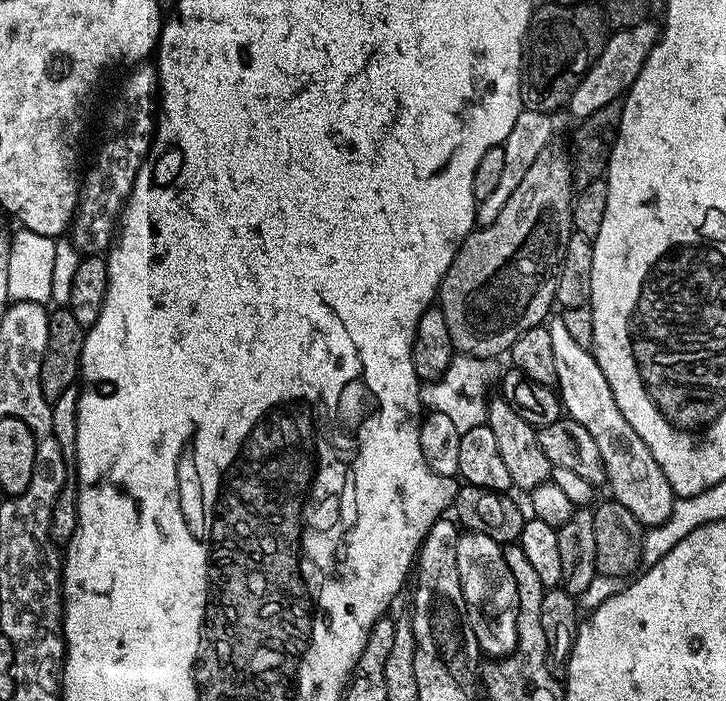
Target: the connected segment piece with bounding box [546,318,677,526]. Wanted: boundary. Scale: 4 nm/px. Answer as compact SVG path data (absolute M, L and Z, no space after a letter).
M563 319L551 320L547 321L546 327L554 349L555 387L567 419L578 422L578 426L586 426L594 442L598 442L606 484L612 487L614 499L626 506L641 526L666 522L666 518L672 516L672 508L677 501L670 482L666 482L666 474L662 474L658 462L654 462L654 454L650 454L646 442L634 434L634 426L622 418L622 410L618 410L618 402L614 402L614 393L610 391L610 382L606 382L606 374L602 374L595 356L589 349L574 342Z

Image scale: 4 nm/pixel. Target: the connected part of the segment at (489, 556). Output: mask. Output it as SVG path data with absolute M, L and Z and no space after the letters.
M461 531L458 538L458 578L468 607L468 621L485 657L503 658L518 642L518 586L501 544L490 534Z

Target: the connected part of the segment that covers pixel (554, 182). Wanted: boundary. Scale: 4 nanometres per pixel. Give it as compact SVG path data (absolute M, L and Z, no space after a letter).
M545 150L534 158L530 170L526 170L522 182L510 194L502 214L494 222L477 227L462 242L450 270L440 283L438 306L446 318L446 330L450 330L450 342L457 353L466 356L493 358L511 349L513 342L526 330L539 328L545 323L552 304L557 303L556 287L560 277L560 263L566 250L566 242L574 231L572 227L572 202L574 183L572 161L560 152Z

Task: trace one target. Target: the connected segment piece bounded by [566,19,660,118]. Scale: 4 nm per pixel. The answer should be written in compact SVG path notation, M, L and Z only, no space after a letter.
M647 19L629 28L615 29L605 39L603 50L598 54L596 61L586 70L586 74L572 92L572 97L568 99L567 111L572 111L577 118L583 118L594 114L607 103L623 97L628 87L634 82L634 78L638 78L650 50L656 45L656 39L660 36L660 28L652 23L651 19Z

